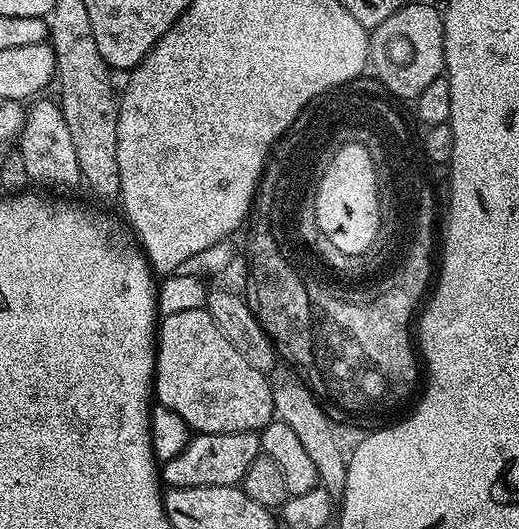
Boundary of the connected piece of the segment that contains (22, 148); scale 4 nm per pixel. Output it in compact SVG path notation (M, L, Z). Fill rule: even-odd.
M40 98L40 103L32 102L25 115L23 129L19 133L17 148L23 158L22 174L32 184L40 183L43 187L71 187L80 182L81 176L76 150L69 137L69 126L65 123L62 109L58 102Z

